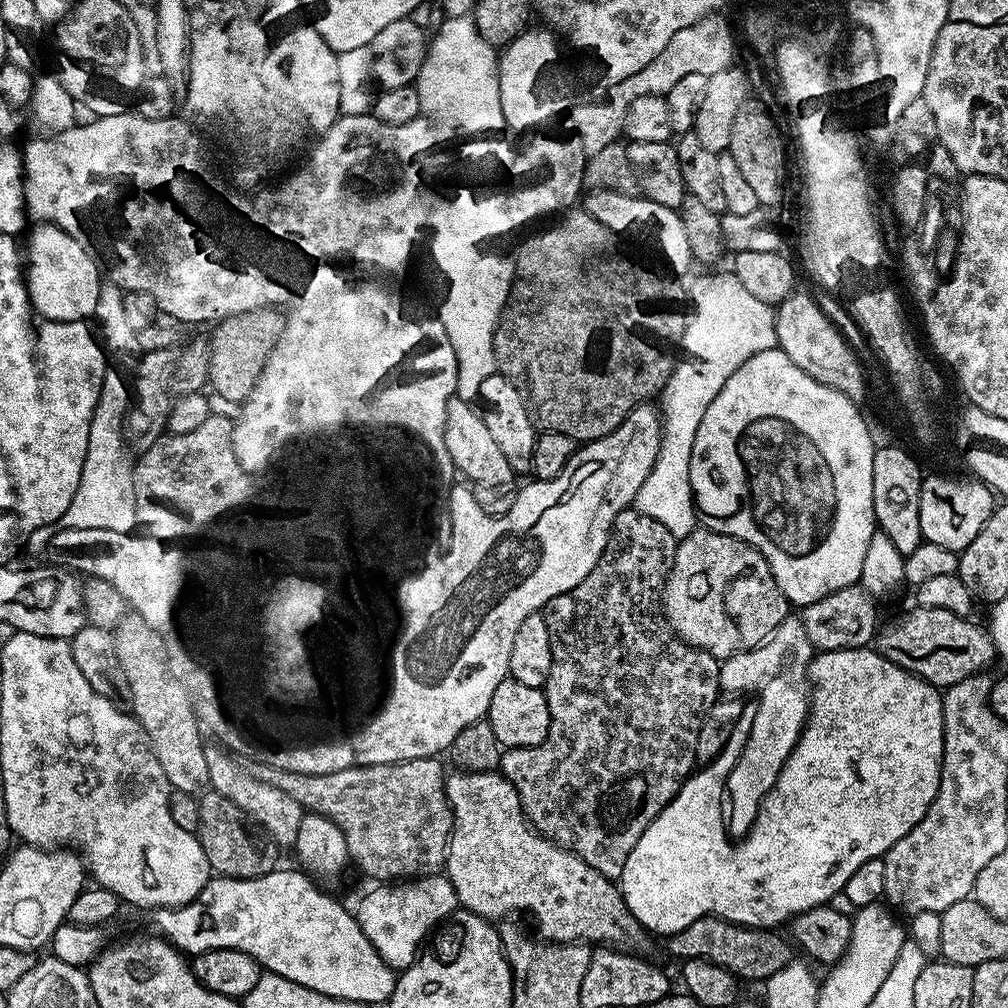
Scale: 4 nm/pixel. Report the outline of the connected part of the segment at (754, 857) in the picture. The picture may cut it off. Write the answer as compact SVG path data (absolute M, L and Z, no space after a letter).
M847 648L846 650L834 650L833 652L817 651L812 657L812 663L808 665L807 680L811 684L810 707L808 719L804 722L804 728L800 731L800 737L796 748L790 754L790 758L782 766L778 774L776 784L772 788L772 795L767 796L760 804L760 813L747 836L739 841L735 848L730 839L726 827L726 789L730 770L734 770L736 759L748 740L752 729L752 723L756 717L756 708L745 706L741 717L730 734L729 741L720 754L708 764L697 767L692 775L681 784L678 794L663 810L646 826L642 838L630 850L630 858L626 858L626 866L622 866L622 874L618 881L618 887L630 914L649 933L661 932L664 938L673 936L678 930L686 930L690 922L698 922L703 916L716 916L719 920L728 920L731 924L741 924L747 928L763 928L765 930L779 929L779 924L787 925L798 914L806 910L816 908L820 904L827 904L828 899L839 892L844 891L846 882L864 862L870 859L883 857L889 852L930 810L930 802L938 794L938 782L940 781L940 767L942 766L942 754L944 753L944 697L941 689L935 688L930 682L926 682L921 676L915 676L907 672L902 666L890 662L879 650L866 648Z

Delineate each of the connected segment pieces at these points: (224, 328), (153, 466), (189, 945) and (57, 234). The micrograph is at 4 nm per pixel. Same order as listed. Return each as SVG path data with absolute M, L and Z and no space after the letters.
M275 307L250 310L219 321L210 335L208 384L211 391L222 394L229 402L243 405L254 390L274 346L282 338L285 319L285 313Z
M208 416L198 430L190 430L190 434L165 434L154 442L154 446L135 457L136 465L131 465L130 475L136 522L143 535L165 542L179 542L195 536L201 528L247 501L254 480L249 472L242 470L234 454L233 423L230 418Z
M280 866L265 876L245 880L217 875L209 879L198 898L189 904L181 908L155 909L151 913L155 935L168 941L177 952L192 958L206 950L242 950L242 954L250 954L250 958L257 960L263 971L281 975L320 994L371 1006L383 1005L392 996L397 973L382 962L374 946L370 946L370 938L362 934L355 915L327 896L309 873L293 868Z
M54 224L35 225L29 234L24 244L25 284L37 315L52 321L85 321L93 317L104 283L93 256L78 237Z

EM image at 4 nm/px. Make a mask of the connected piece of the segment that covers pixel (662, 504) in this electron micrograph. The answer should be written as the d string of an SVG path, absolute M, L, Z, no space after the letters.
M700 276L692 285L687 285L686 300L690 307L684 322L682 352L688 357L677 363L659 397L660 448L634 501L638 511L654 518L654 522L662 522L677 538L690 535L698 527L696 502L690 486L690 454L702 417L710 410L710 402L718 398L718 390L730 382L730 374L734 374L742 362L754 354L762 354L762 350L777 347L773 305L754 298L736 276Z

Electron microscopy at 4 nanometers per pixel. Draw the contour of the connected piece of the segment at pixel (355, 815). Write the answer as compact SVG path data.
M427 756L426 758L403 760L397 764L365 764L363 768L347 768L338 770L334 774L298 774L294 770L282 770L269 764L253 763L250 771L258 782L266 782L266 786L274 786L278 790L283 790L289 798L294 798L294 802L298 802L307 811L317 812L330 818L330 822L334 822L334 826L338 826L338 830L342 830L342 834L346 834L346 846L351 863L357 864L370 879L376 880L372 882L403 882L409 878L437 875L445 867L448 858L448 843L452 837L452 807L448 805L448 795L444 789L446 771L444 772L440 762L439 759Z

